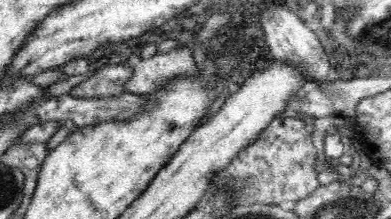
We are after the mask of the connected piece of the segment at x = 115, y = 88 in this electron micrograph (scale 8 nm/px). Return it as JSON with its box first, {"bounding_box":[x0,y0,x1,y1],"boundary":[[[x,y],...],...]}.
{"bounding_box":[69,61,134,99],"boundary":[[[109,61],[102,62],[96,68],[94,75],[90,75],[86,81],[70,89],[69,94],[75,98],[112,99],[124,94],[124,85],[131,81],[134,66],[121,62],[111,64]]]}

